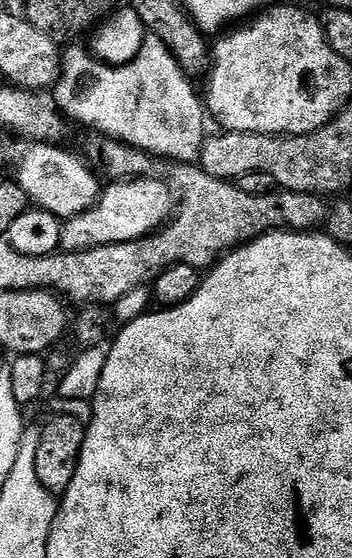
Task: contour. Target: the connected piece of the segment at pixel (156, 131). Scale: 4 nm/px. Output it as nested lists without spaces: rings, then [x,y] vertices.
[[[147,34],[143,41],[142,47],[139,49],[139,53],[130,63],[120,64],[118,66],[111,66],[108,63],[101,61],[97,55],[87,52],[82,47],[74,47],[78,45],[70,45],[64,51],[64,70],[59,74],[57,83],[52,88],[52,94],[58,101],[58,106],[71,120],[76,119],[80,123],[84,123],[86,126],[91,127],[94,131],[99,131],[99,136],[107,139],[117,139],[120,143],[126,143],[130,147],[135,147],[141,151],[147,151],[148,154],[157,157],[159,160],[170,159],[171,164],[176,163],[189,163],[191,165],[197,164],[202,158],[202,144],[206,142],[208,138],[208,130],[206,131],[206,119],[208,123],[208,115],[204,110],[203,100],[194,92],[191,76],[187,75],[184,68],[182,68],[177,57],[168,49],[168,45],[164,45],[164,41],[160,41],[160,37],[156,37],[152,34]]]

